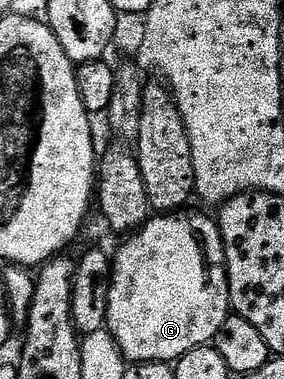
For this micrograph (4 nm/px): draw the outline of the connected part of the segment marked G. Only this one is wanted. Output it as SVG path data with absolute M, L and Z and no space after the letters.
M186 212L151 216L141 229L123 240L126 242L119 247L118 254L113 254L106 329L127 362L177 363L184 355L188 355L188 351L211 344L222 324L231 316L226 252L218 222L213 216Z

